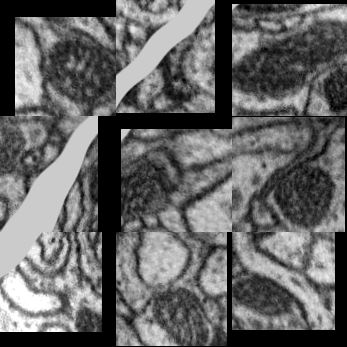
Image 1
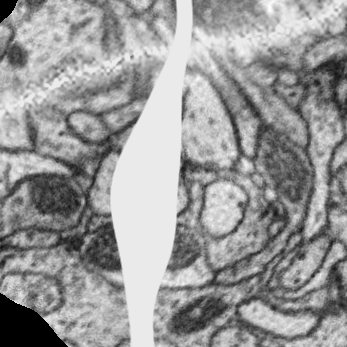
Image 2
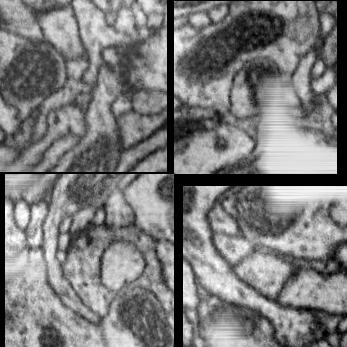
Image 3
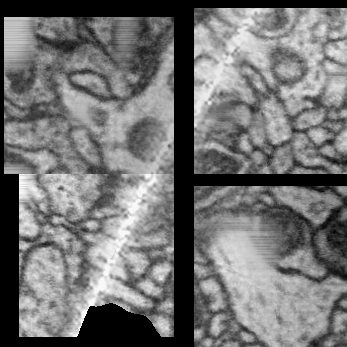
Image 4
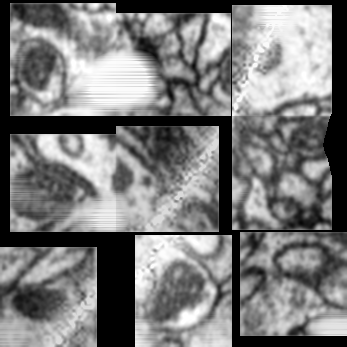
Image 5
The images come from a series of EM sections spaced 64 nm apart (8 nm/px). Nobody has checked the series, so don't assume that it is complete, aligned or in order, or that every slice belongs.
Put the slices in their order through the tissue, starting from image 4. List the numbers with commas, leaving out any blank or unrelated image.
4, 5, 3, 1, 2

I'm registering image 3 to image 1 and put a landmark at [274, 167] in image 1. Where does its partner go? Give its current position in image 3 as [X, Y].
[207, 160]

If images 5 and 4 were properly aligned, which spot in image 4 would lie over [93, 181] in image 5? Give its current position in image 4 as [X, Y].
[148, 99]

